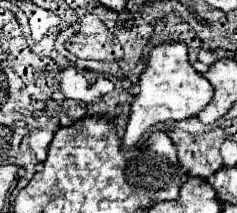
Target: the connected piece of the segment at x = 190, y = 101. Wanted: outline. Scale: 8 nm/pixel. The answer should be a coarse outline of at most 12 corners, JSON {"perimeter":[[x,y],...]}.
{"perimeter":[[185,43],[151,49],[123,145],[213,99]]}

